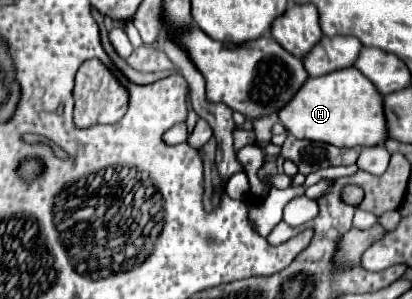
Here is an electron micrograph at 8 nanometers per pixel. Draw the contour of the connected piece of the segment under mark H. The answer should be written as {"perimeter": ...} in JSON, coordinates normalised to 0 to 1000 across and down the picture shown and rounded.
{"perimeter":[[[847,224],[789,258],[750,258],[721,324],[677,378],[692,431],[721,465],[779,472],[813,492],[915,492],[944,465],[930,318],[871,231]]]}

